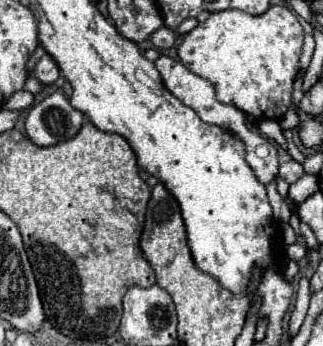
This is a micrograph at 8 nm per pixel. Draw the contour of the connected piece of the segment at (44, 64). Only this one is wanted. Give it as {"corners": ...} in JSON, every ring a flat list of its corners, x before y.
{"corners":[[44,55,34,67,34,77,44,85,52,85,60,75,62,75,60,67,54,61,54,57,50,57,50,55]]}

